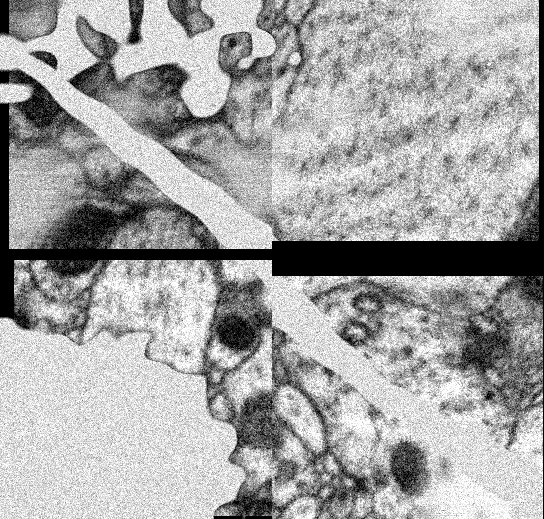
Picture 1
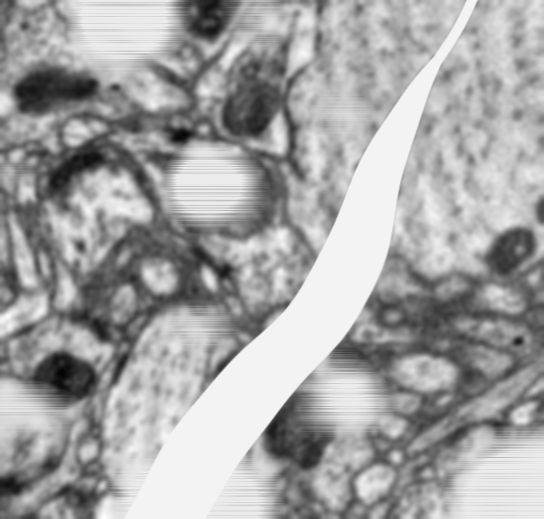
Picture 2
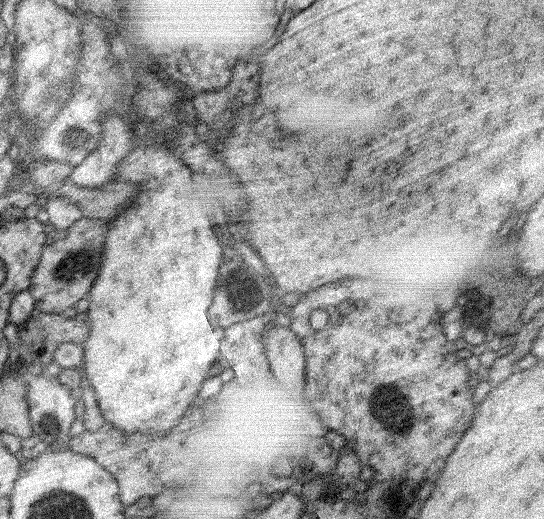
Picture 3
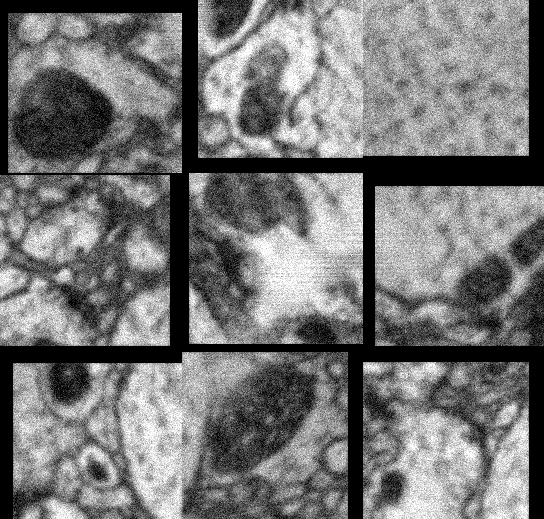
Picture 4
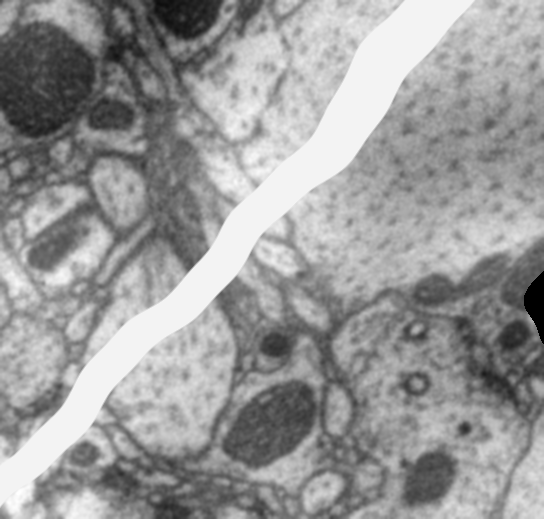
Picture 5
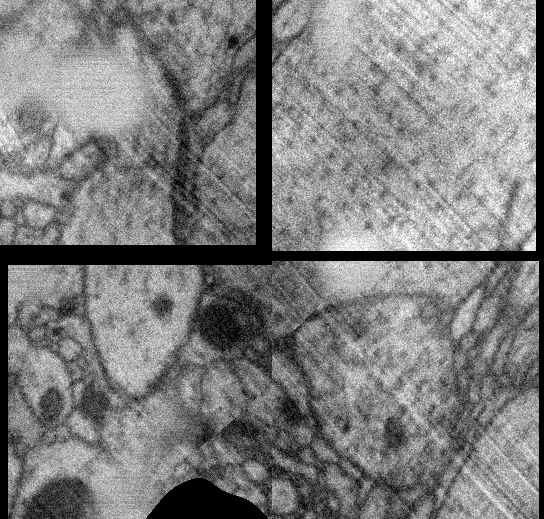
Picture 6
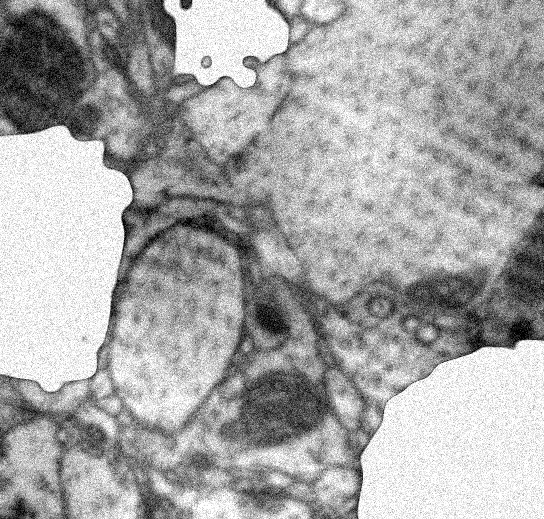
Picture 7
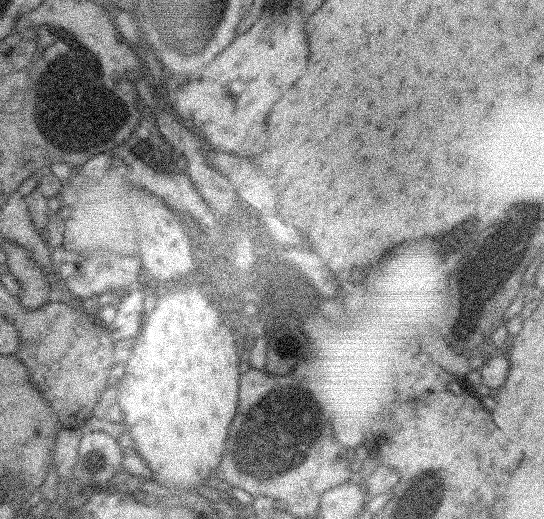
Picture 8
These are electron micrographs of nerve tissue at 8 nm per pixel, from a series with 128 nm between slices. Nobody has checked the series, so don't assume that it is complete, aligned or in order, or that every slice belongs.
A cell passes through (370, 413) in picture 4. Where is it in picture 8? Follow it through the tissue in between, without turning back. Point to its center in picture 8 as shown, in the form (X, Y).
(348, 431)

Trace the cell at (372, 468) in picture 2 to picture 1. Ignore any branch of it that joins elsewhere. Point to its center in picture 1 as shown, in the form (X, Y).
(297, 518)

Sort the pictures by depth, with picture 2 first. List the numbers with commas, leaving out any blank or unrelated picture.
2, 4, 8, 5, 7, 1, 3, 6

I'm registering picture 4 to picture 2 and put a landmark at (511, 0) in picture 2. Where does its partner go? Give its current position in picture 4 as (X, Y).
(477, 1)

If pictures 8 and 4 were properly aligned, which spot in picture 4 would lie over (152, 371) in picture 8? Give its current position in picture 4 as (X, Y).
(140, 368)

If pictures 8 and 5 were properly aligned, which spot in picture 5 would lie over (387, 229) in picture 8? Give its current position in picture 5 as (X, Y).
(432, 259)

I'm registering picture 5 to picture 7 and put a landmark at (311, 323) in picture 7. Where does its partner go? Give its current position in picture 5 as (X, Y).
(308, 338)

